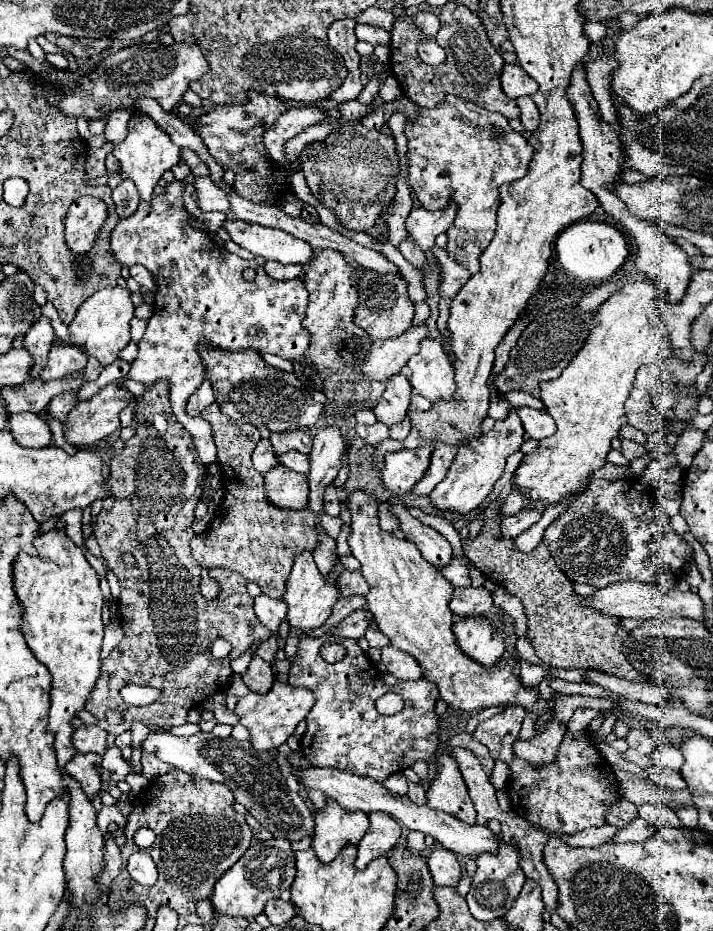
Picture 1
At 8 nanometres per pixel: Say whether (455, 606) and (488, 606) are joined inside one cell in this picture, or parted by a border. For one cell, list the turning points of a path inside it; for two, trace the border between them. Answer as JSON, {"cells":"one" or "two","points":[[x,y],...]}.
{"cells":"one","points":[[457,606],[476,599]]}

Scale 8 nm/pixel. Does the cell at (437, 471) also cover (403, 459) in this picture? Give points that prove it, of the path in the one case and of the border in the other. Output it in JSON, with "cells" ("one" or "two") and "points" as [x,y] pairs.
{"cells":"two","points":[[413,491],[414,486],[424,477],[426,470],[428,470],[428,468],[430,467],[433,446]]}

